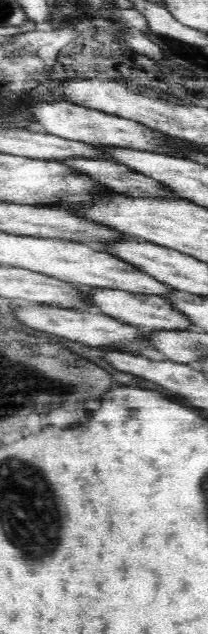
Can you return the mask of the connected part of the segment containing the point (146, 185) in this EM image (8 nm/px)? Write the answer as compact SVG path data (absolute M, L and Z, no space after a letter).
M61 158L61 160L55 161L69 165L69 167L75 169L75 171L89 175L89 177L93 178L95 182L101 182L101 184L105 184L105 186L109 186L109 188L113 188L115 192L125 194L125 196L132 196L133 198L155 198L155 196L166 196L167 198L176 198L177 200L182 199L179 195L175 195L171 189L167 189L165 184L161 183L161 181L157 181L153 179L153 177L145 175L145 173L131 171L129 167L115 163L109 159L95 160L93 158Z

